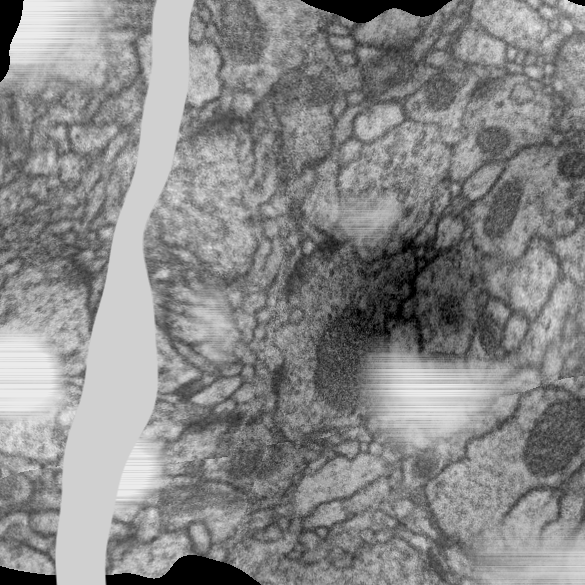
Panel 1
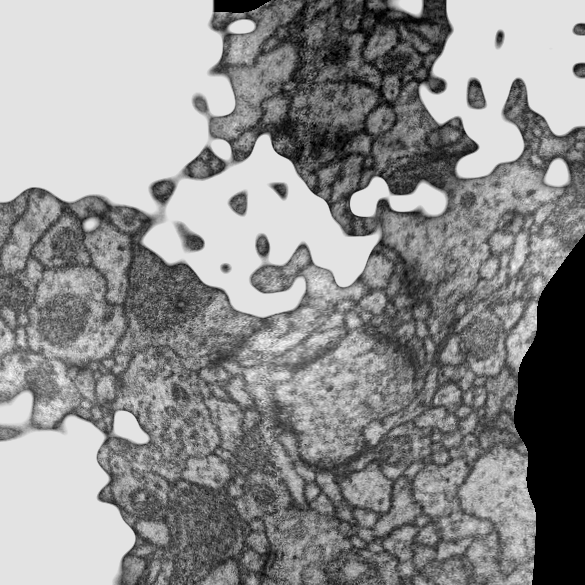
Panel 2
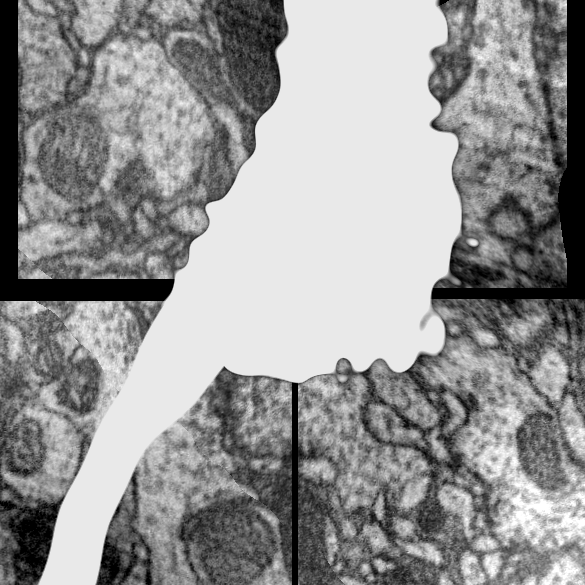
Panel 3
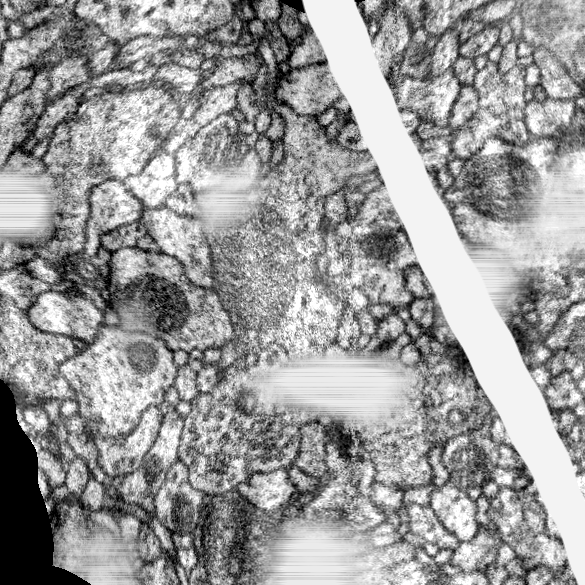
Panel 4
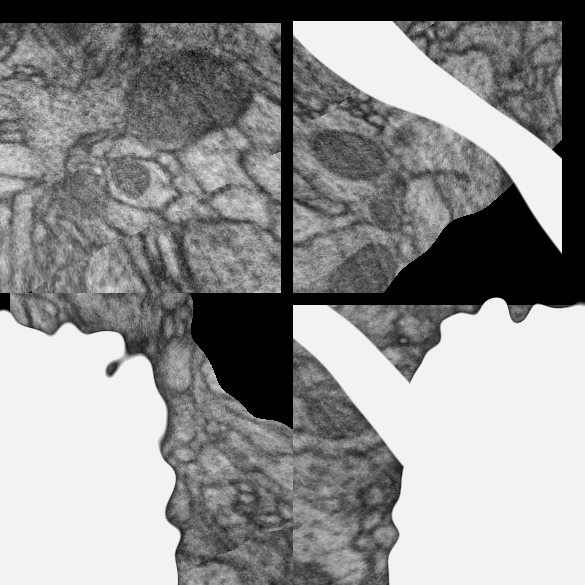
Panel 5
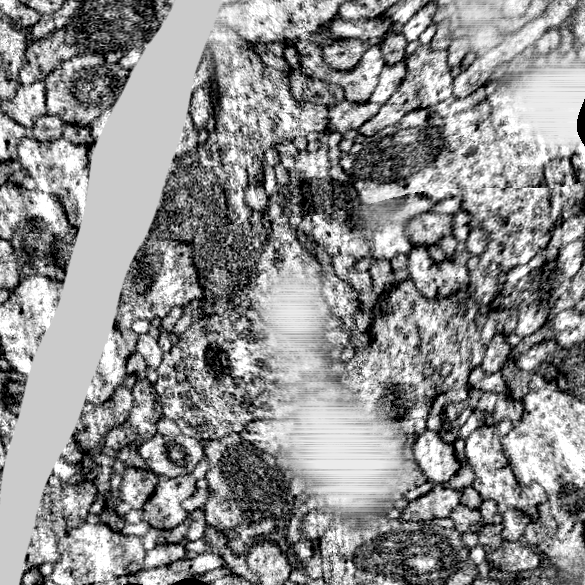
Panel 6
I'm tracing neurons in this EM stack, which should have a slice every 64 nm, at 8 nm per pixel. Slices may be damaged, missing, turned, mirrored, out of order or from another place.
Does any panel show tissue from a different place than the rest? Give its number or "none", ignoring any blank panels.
3

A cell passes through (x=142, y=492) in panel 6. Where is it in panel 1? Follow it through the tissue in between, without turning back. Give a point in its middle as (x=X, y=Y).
(x=473, y=44)

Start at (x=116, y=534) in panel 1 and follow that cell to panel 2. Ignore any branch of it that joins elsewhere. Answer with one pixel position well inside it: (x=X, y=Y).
(x=435, y=33)

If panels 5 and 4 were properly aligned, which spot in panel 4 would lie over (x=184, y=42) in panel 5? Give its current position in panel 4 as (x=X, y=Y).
(x=290, y=317)

